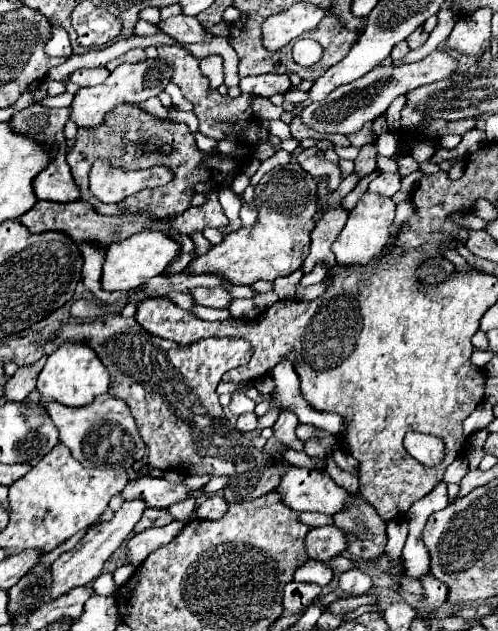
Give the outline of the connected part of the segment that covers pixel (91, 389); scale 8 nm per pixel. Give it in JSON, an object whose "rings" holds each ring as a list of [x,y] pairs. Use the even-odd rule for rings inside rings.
{"rings":[[[61,345],[61,349],[53,351],[47,357],[43,371],[37,377],[37,391],[47,401],[57,401],[67,407],[85,407],[93,403],[97,395],[107,393],[109,389],[109,373],[93,349],[87,345]]]}

